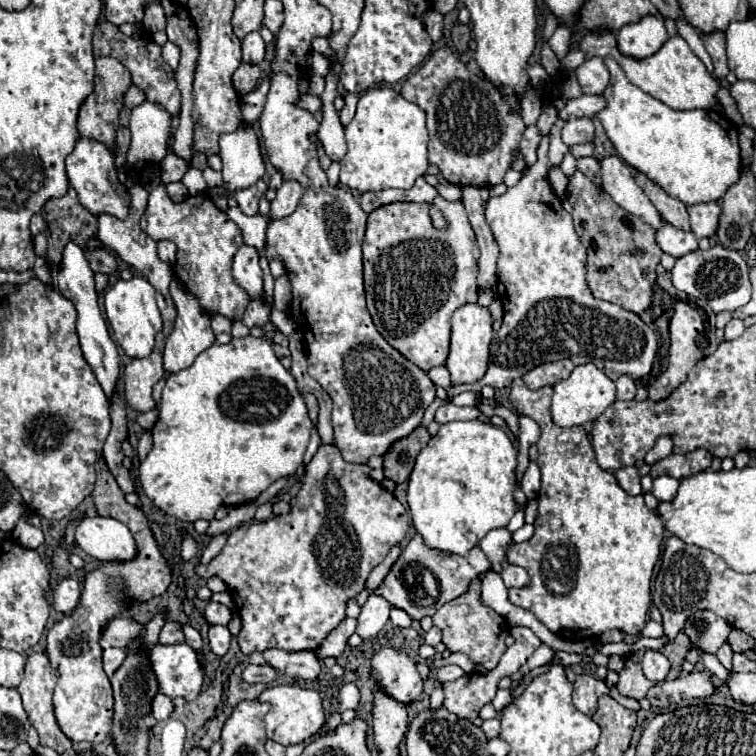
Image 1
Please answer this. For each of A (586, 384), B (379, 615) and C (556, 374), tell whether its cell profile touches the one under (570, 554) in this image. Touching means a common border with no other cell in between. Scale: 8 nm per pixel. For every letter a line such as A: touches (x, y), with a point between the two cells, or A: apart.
A: touches (552, 418)
B: apart
C: touches (532, 388)

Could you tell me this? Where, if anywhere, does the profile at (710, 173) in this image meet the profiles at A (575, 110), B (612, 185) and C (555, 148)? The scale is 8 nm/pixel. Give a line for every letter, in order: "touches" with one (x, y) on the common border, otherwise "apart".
A: touches (606, 104)
B: touches (625, 161)
C: apart

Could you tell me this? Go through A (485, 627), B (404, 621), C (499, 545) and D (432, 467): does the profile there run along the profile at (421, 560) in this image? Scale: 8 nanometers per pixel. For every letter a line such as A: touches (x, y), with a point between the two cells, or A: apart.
A: touches (455, 597)
B: touches (404, 611)
C: touches (486, 556)
D: touches (440, 549)

